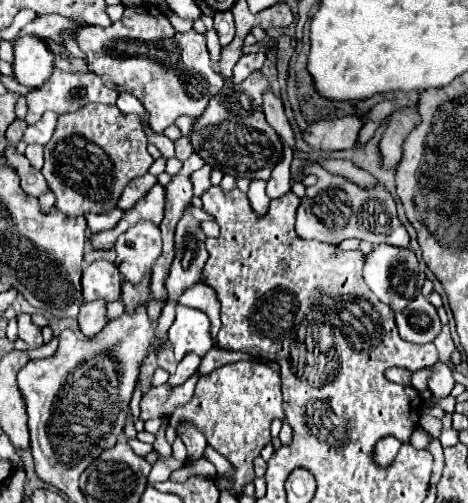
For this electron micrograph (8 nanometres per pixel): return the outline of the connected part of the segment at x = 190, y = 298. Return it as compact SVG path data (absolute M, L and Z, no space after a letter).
M197 284L180 296L178 305L199 309L203 314L207 314L209 324L211 324L211 340L213 340L213 346L215 346L217 344L215 336L217 336L217 332L221 328L219 300L217 300L215 292L211 292L211 288L205 284Z

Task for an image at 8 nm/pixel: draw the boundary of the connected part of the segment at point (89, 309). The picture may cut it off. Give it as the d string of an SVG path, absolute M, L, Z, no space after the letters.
M95 300L91 304L81 304L79 316L79 330L87 336L93 338L95 334L99 334L103 330L103 326L107 324L107 316L105 316L105 300Z

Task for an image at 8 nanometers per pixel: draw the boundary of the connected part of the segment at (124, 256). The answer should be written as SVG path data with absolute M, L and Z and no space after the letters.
M139 220L115 242L117 260L115 266L129 282L139 282L143 274L151 272L151 266L161 254L159 226L149 220Z

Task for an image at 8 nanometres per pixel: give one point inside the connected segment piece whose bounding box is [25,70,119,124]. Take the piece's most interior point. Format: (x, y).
(64, 92)

